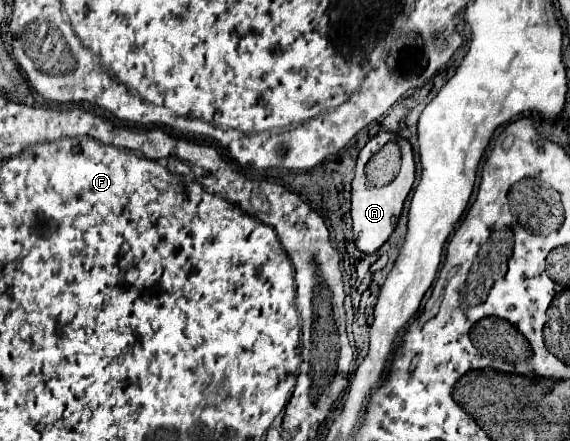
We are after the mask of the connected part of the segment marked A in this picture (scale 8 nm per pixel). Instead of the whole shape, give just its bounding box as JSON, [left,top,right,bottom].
[350,135,414,255]

